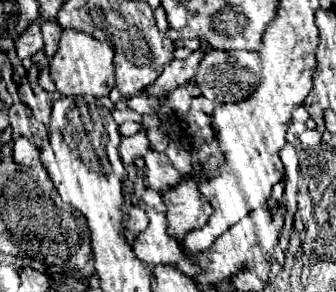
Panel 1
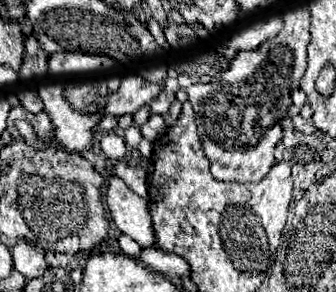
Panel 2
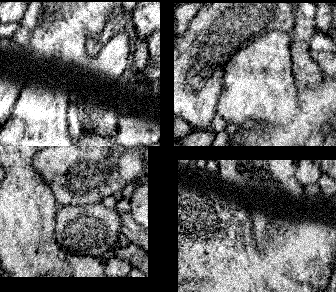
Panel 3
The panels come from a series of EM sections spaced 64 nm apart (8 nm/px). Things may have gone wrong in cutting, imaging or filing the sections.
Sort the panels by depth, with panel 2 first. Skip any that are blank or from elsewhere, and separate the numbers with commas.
2, 3, 1

